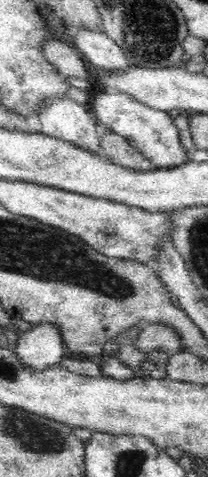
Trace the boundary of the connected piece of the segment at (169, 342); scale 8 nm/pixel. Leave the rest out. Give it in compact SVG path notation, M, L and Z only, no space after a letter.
M154 323L140 326L140 334L138 334L134 346L144 353L144 356L152 351L164 351L171 357L183 349L179 334L172 327Z

